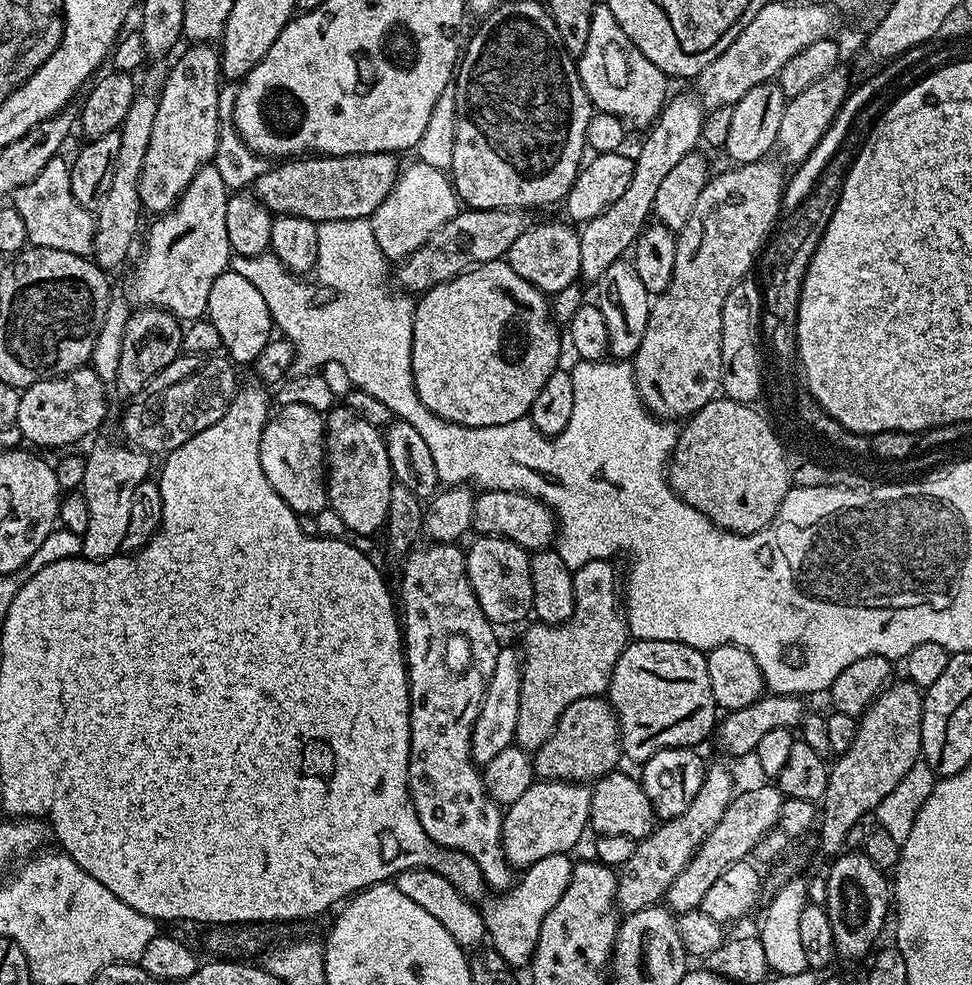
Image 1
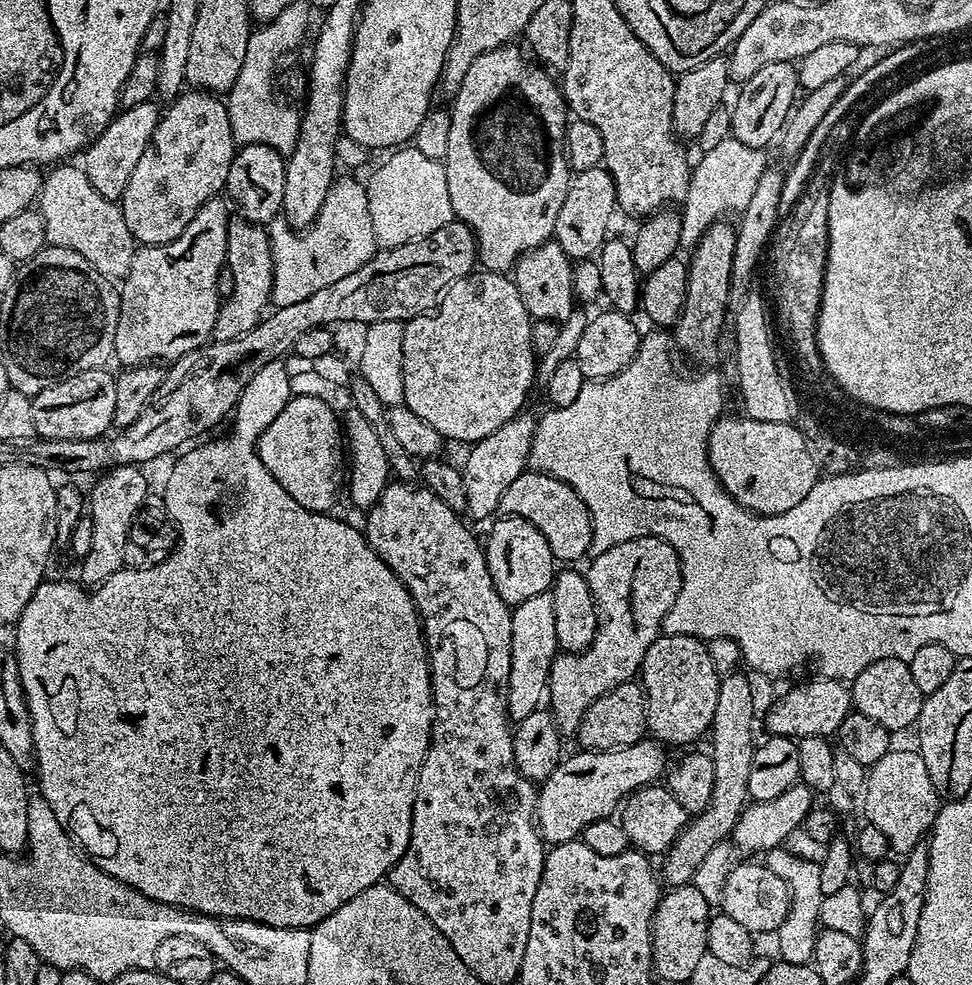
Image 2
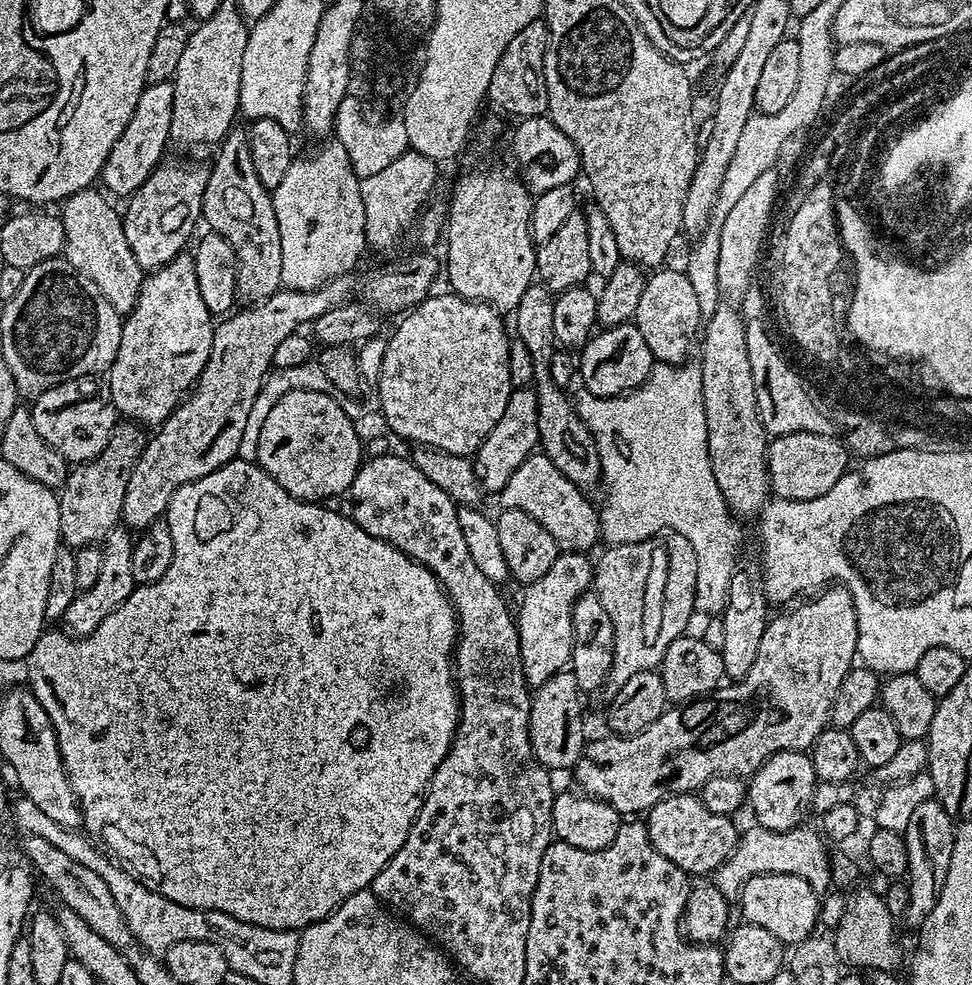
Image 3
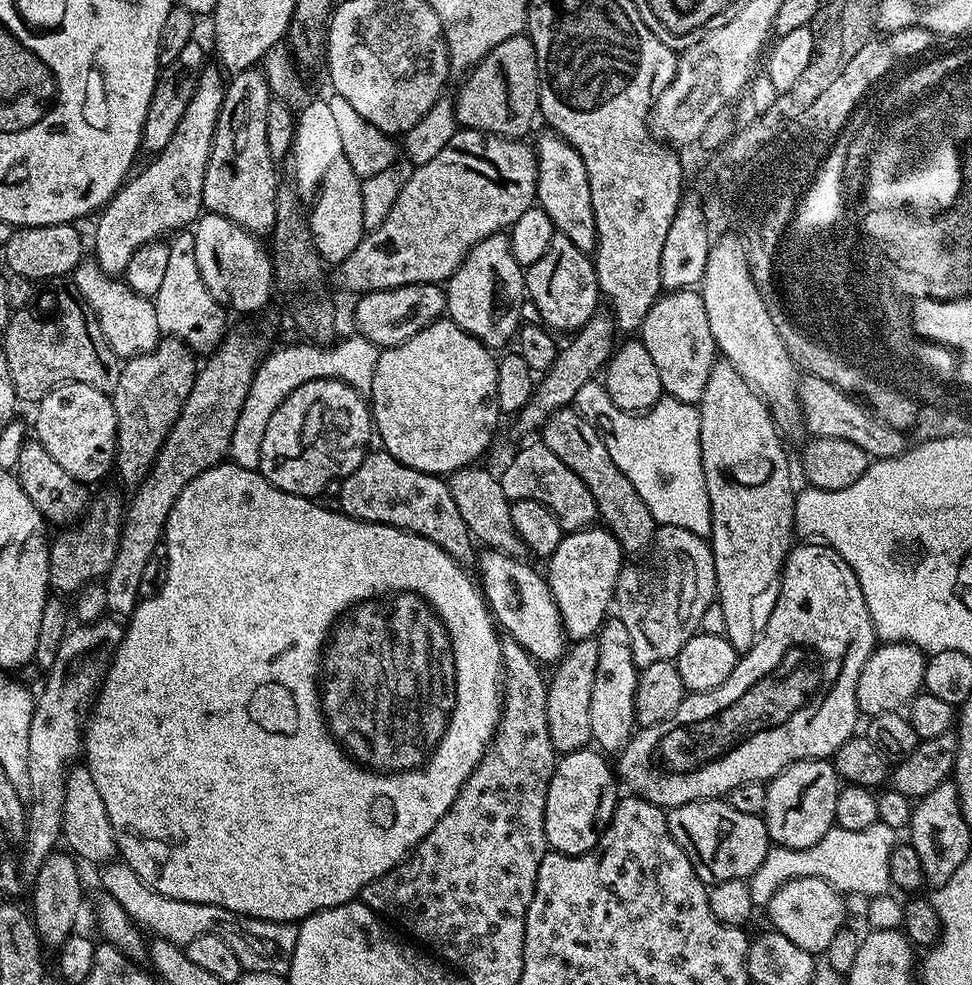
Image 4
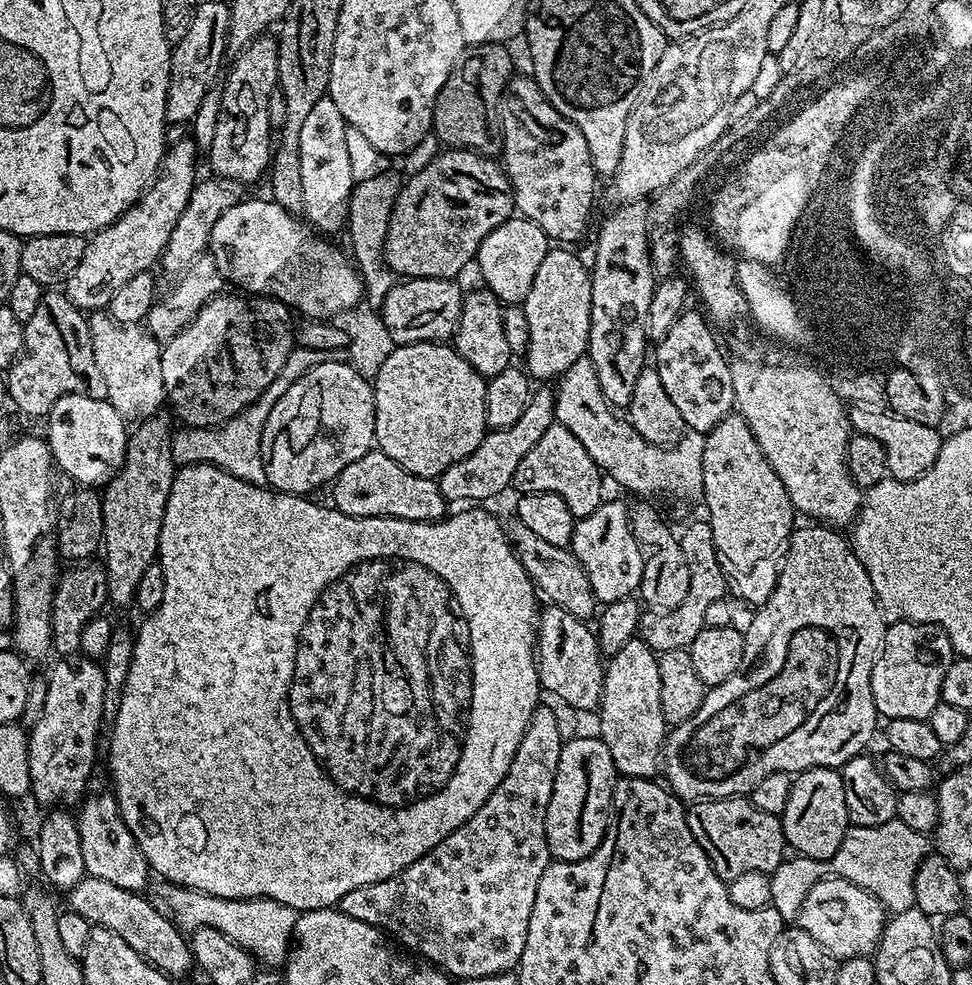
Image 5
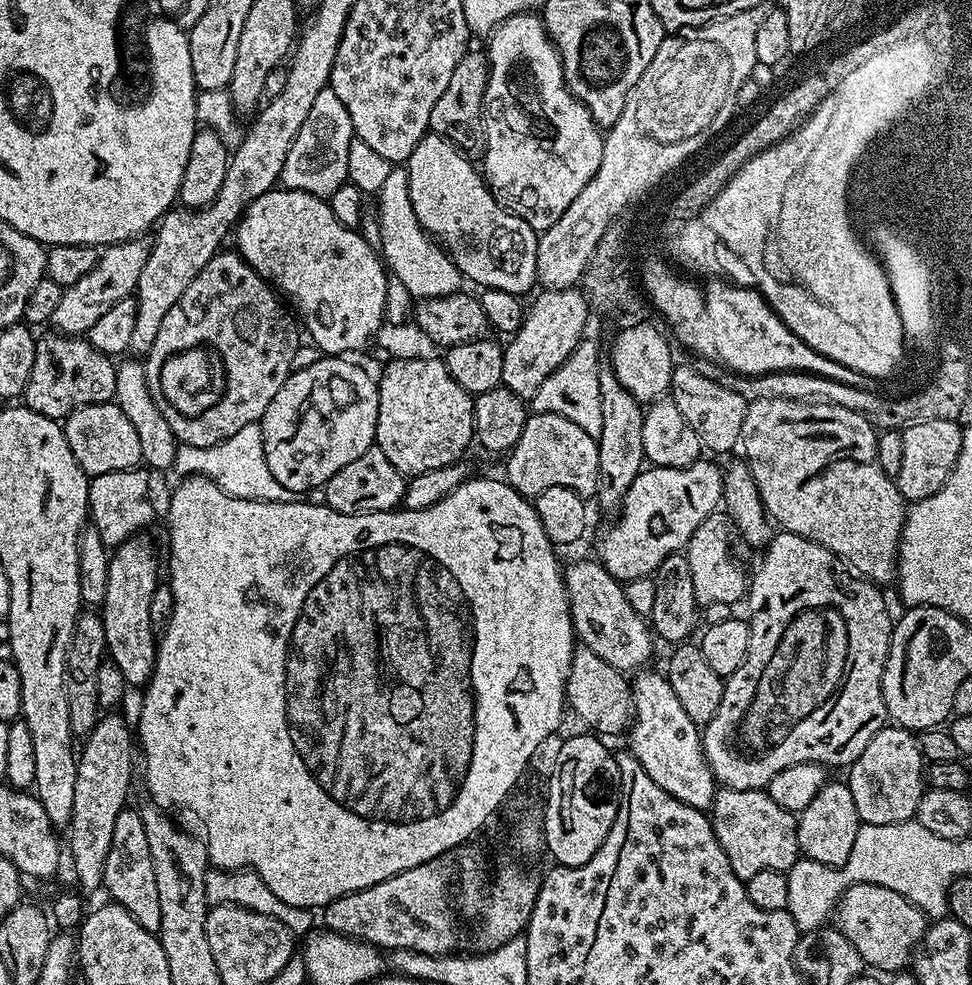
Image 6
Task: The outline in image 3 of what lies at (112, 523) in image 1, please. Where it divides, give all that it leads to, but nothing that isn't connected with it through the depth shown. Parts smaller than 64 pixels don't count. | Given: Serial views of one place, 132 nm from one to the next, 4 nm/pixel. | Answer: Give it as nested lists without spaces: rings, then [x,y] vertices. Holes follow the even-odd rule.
[[[117,526],[109,530],[108,535],[102,541],[102,574],[98,574],[98,580],[94,586],[80,590],[70,606],[67,606],[62,619],[65,629],[73,637],[89,636],[114,609],[126,602],[130,594],[138,585],[132,573],[132,545],[134,536],[127,527]]]

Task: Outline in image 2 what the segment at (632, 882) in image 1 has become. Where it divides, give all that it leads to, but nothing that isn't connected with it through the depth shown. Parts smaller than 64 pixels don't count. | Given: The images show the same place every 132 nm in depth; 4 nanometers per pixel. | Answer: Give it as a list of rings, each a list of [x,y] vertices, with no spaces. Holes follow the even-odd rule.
[[[743,671],[729,672],[718,686],[718,706],[714,706],[714,718],[710,729],[714,762],[714,788],[704,810],[689,819],[678,834],[678,838],[667,852],[663,853],[664,865],[658,868],[658,876],[665,885],[672,888],[693,883],[698,866],[705,861],[706,854],[727,841],[732,828],[749,803],[748,783],[750,782],[750,762],[752,761],[752,684],[743,676]]]

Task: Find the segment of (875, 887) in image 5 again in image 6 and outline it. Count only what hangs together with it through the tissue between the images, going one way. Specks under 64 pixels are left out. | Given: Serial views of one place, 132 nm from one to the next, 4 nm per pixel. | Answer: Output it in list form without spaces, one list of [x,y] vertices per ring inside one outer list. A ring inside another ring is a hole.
[[[915,819],[901,824],[865,824],[861,823],[858,838],[854,838],[854,850],[850,858],[838,868],[831,868],[822,862],[801,858],[794,862],[786,875],[787,907],[790,918],[794,918],[796,929],[801,934],[817,932],[829,923],[835,913],[836,903],[841,894],[855,884],[877,884],[886,886],[906,897],[918,910],[924,912],[929,921],[943,920],[949,915],[948,898],[942,898],[940,886],[926,886],[926,890],[912,886],[912,838],[918,834],[918,823]]]

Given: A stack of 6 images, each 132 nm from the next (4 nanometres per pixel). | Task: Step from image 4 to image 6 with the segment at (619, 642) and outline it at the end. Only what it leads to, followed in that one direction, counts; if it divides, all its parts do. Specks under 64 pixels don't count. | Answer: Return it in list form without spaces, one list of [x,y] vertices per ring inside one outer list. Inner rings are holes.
[[[649,670],[635,673],[631,681],[632,711],[634,719],[626,733],[627,747],[642,762],[642,770],[683,804],[689,804],[701,810],[712,807],[712,799],[716,797],[718,785],[712,777],[710,766],[704,757],[701,729],[686,714],[682,702],[678,702],[678,694],[670,686],[667,675]]]

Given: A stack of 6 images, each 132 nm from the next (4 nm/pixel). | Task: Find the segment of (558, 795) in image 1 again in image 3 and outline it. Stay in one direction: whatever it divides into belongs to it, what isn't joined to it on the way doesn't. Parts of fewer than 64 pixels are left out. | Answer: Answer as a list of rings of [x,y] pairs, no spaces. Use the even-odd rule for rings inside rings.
[[[843,586],[825,587],[819,594],[813,595],[811,598],[805,600],[808,600],[805,604],[800,604],[797,608],[789,607],[787,610],[784,610],[789,610],[789,612],[784,612],[781,616],[773,615],[769,619],[766,630],[762,634],[762,642],[758,646],[758,655],[754,657],[754,666],[750,666],[750,674],[746,674],[746,678],[729,683],[727,685],[729,688],[727,686],[721,687],[715,693],[715,696],[717,695],[716,704],[712,701],[712,698],[689,700],[683,706],[669,707],[655,722],[650,726],[646,726],[646,730],[642,730],[638,734],[634,734],[633,736],[604,734],[601,740],[596,740],[593,744],[592,741],[585,743],[584,752],[580,755],[580,760],[574,769],[576,780],[580,783],[578,785],[579,791],[593,796],[595,800],[605,800],[610,806],[614,806],[616,812],[621,814],[627,814],[627,812],[640,812],[640,814],[644,814],[658,802],[665,800],[667,796],[695,793],[706,781],[715,776],[751,778],[774,754],[811,749],[812,743],[818,738],[818,734],[822,729],[829,727],[832,704],[836,701],[836,695],[840,693],[842,678],[846,678],[846,674],[857,663],[858,618],[854,610],[854,602],[850,598],[847,588]]]

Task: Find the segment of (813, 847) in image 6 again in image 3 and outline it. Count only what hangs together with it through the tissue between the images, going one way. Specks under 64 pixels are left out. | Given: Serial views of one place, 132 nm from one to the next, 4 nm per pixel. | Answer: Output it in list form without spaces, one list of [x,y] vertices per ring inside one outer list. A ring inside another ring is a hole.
[[[807,751],[779,752],[757,770],[746,784],[746,804],[756,815],[755,823],[766,830],[785,832],[797,827],[808,812],[818,781]]]

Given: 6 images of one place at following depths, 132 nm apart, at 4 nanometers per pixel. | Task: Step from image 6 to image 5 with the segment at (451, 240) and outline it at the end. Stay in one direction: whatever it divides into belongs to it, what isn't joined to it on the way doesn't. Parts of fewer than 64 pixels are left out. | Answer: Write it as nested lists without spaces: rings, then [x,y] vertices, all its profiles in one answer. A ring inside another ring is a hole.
[[[513,216],[502,226],[495,227],[483,239],[482,246],[477,252],[476,267],[478,266],[486,282],[485,287],[495,293],[501,303],[518,306],[529,294],[534,276],[538,272],[538,267],[542,266],[549,247],[548,235],[540,226],[524,217]]]

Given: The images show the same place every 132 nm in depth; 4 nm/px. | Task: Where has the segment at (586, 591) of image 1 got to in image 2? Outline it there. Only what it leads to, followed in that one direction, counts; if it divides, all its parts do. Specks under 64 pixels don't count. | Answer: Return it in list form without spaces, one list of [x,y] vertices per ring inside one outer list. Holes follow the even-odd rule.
[[[657,536],[630,538],[626,542],[618,542],[618,546],[610,546],[610,550],[592,556],[590,562],[592,565],[586,568],[586,575],[596,611],[594,642],[585,652],[564,652],[557,655],[548,674],[547,695],[550,697],[550,704],[552,700],[550,711],[556,727],[564,734],[576,732],[582,714],[586,714],[588,707],[598,698],[602,698],[602,694],[629,683],[639,673],[646,650],[650,650],[656,637],[661,635],[664,615],[674,606],[682,582],[680,555],[674,550],[674,546],[659,540]]]

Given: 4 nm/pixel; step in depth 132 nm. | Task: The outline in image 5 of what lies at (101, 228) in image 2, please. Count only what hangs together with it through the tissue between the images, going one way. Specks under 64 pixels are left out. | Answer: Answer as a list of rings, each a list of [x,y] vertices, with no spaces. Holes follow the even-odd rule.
[[[97,310],[87,317],[90,330],[90,342],[94,346],[94,362],[98,362],[98,370],[102,370],[102,379],[106,382],[106,399],[112,403],[114,410],[123,416],[125,421],[136,422],[145,414],[157,411],[159,404],[165,403],[164,383],[162,382],[162,344],[156,339],[154,333],[147,327],[139,324],[123,324],[107,311]]]

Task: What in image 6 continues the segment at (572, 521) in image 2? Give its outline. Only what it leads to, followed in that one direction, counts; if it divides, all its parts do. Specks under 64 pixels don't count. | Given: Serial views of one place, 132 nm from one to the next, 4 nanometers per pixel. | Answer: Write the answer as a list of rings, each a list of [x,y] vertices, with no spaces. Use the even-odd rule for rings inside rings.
[[[532,412],[522,438],[507,453],[508,476],[506,482],[522,496],[534,498],[550,486],[566,486],[585,498],[595,497],[600,491],[600,463],[597,437],[586,434],[582,426],[553,412]]]

